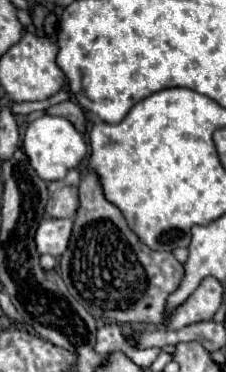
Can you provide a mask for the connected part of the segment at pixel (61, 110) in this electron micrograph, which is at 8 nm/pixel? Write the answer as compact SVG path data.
M63 101L57 105L51 105L49 109L45 109L47 115L57 115L57 117L65 117L69 119L79 131L85 131L85 115L81 111L81 107L75 101Z

